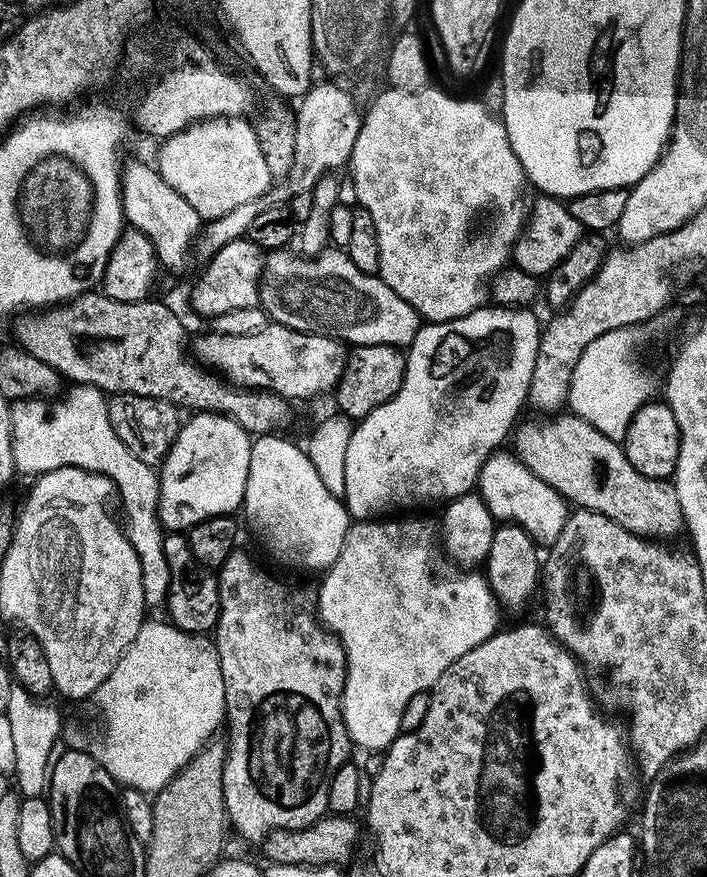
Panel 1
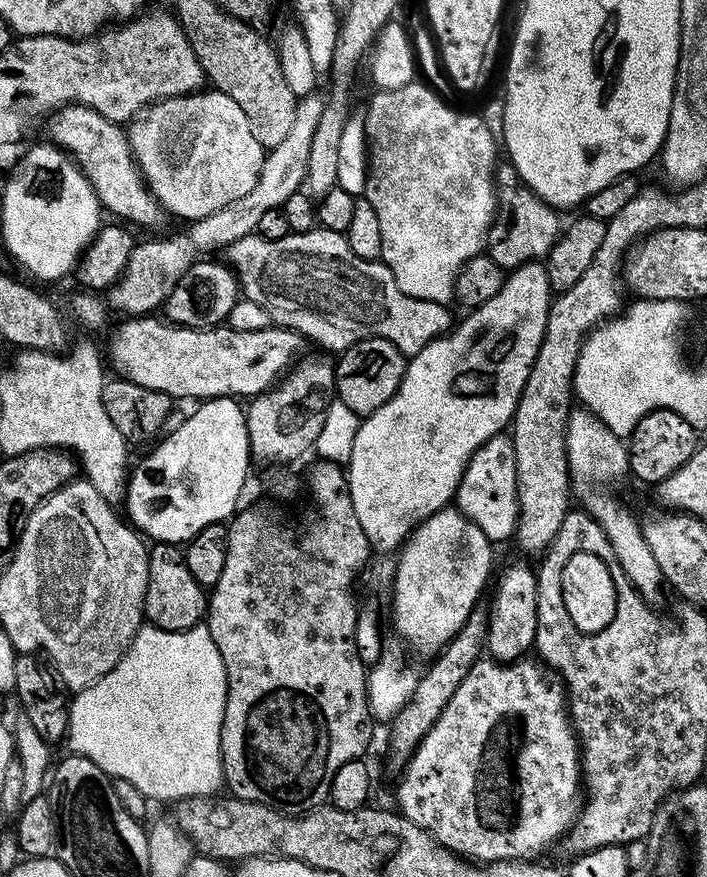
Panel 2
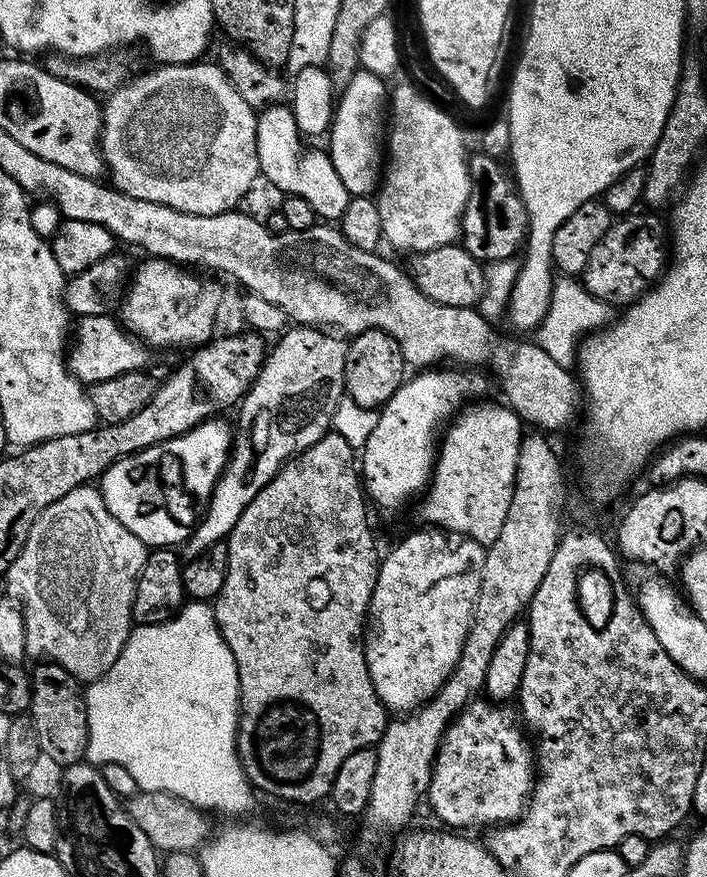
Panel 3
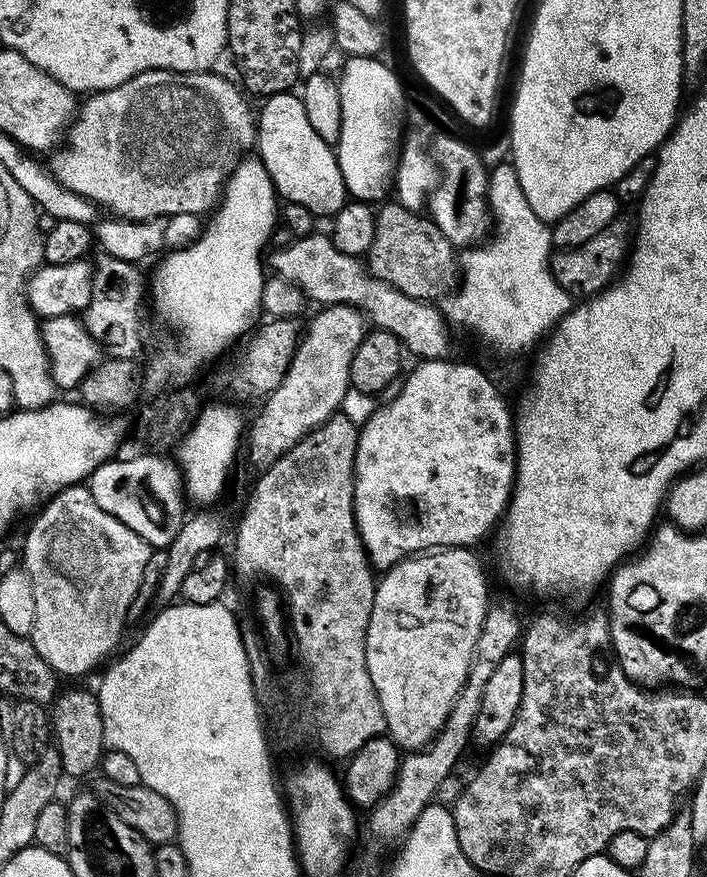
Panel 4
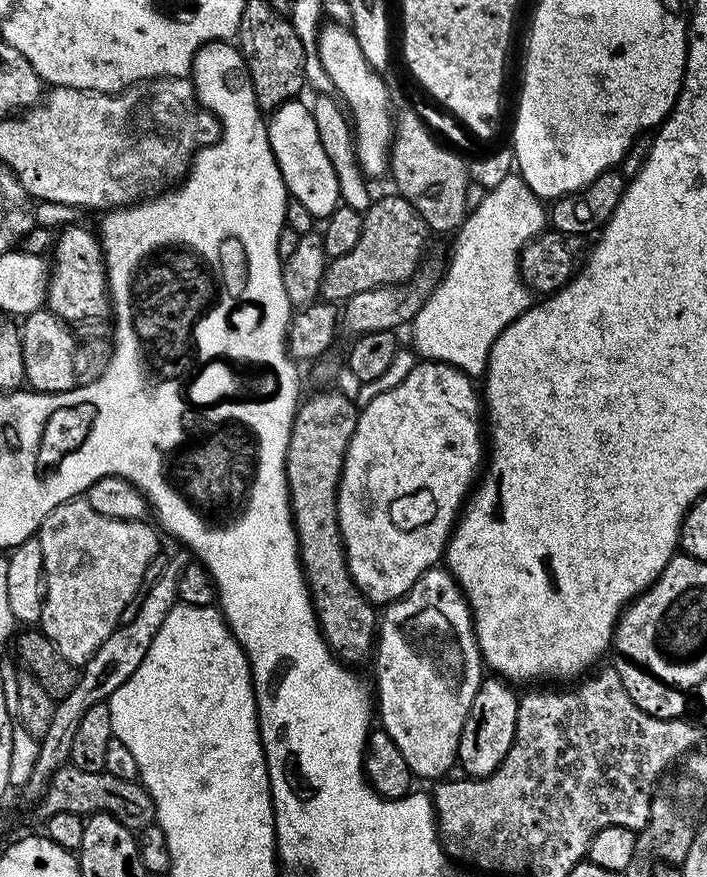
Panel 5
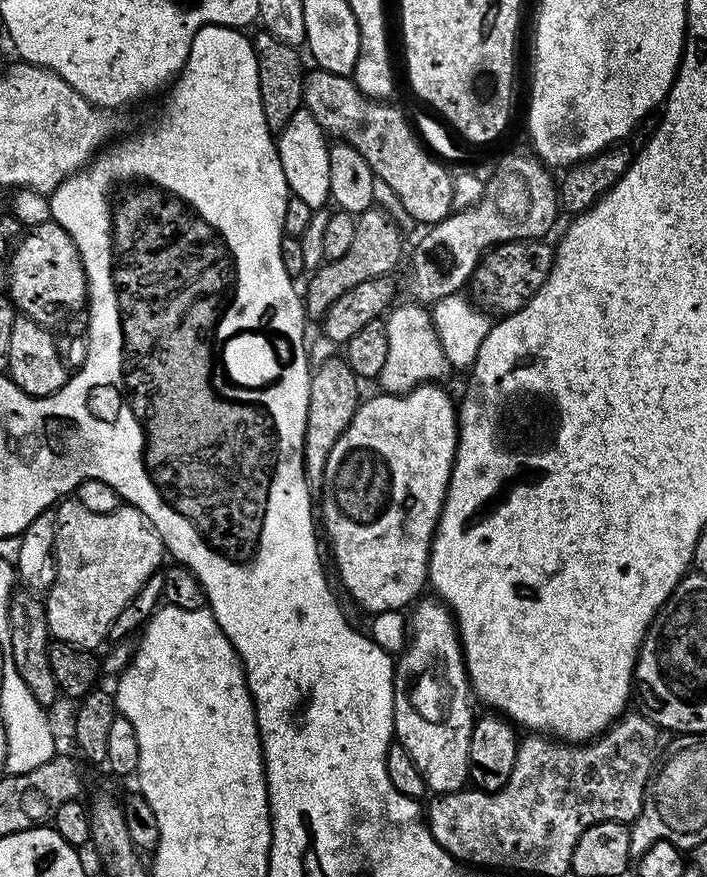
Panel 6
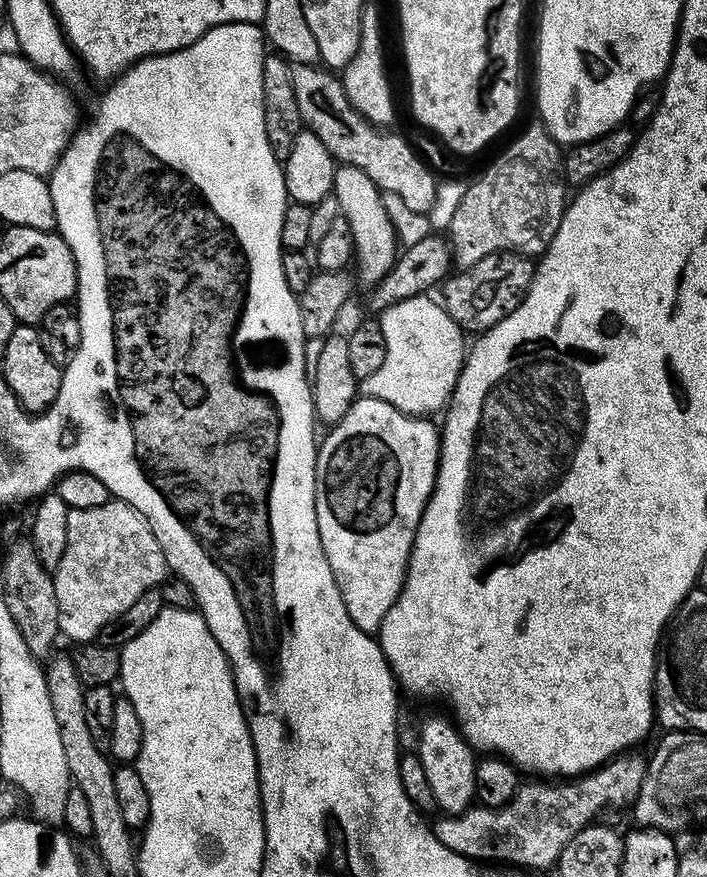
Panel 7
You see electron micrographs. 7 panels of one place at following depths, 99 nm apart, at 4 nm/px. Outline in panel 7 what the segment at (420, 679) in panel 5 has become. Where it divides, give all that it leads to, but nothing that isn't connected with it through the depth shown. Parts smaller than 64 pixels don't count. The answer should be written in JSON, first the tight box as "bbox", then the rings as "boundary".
{"bbox":[414,716,478,816],"boundary":[[[428,716],[421,722],[420,741],[414,745],[414,751],[420,757],[422,770],[426,770],[426,779],[430,781],[430,791],[434,794],[437,809],[450,816],[459,816],[473,807],[476,800],[474,774],[478,756],[464,741],[459,727],[445,716]]]}

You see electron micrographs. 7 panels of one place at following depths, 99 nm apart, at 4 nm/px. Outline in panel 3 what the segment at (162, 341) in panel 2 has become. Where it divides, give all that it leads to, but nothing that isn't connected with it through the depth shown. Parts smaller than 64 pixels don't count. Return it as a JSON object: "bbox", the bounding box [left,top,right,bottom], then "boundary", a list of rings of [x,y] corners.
{"bbox":[67,315,150,386],"boundary":[[[115,315],[82,316],[75,321],[74,339],[67,353],[68,370],[85,386],[106,382],[106,378],[118,378],[118,374],[147,369],[150,349],[122,327]]]}

